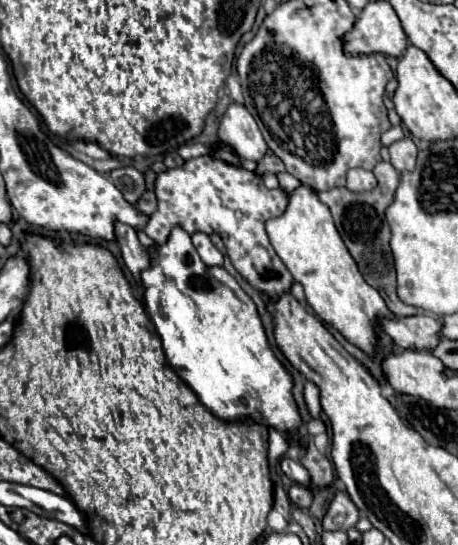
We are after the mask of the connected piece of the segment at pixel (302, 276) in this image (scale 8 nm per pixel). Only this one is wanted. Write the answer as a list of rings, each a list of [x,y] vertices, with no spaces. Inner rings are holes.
[[[298,186],[288,194],[288,206],[282,216],[266,222],[266,232],[270,236],[270,244],[274,246],[280,260],[286,264],[294,280],[304,286],[304,294],[314,312],[344,338],[348,338],[354,346],[362,348],[366,354],[374,354],[374,328],[372,320],[378,316],[396,318],[386,308],[382,296],[366,284],[354,258],[344,246],[338,230],[334,226],[334,218],[330,216],[330,208],[318,200],[318,194],[312,188]]]

